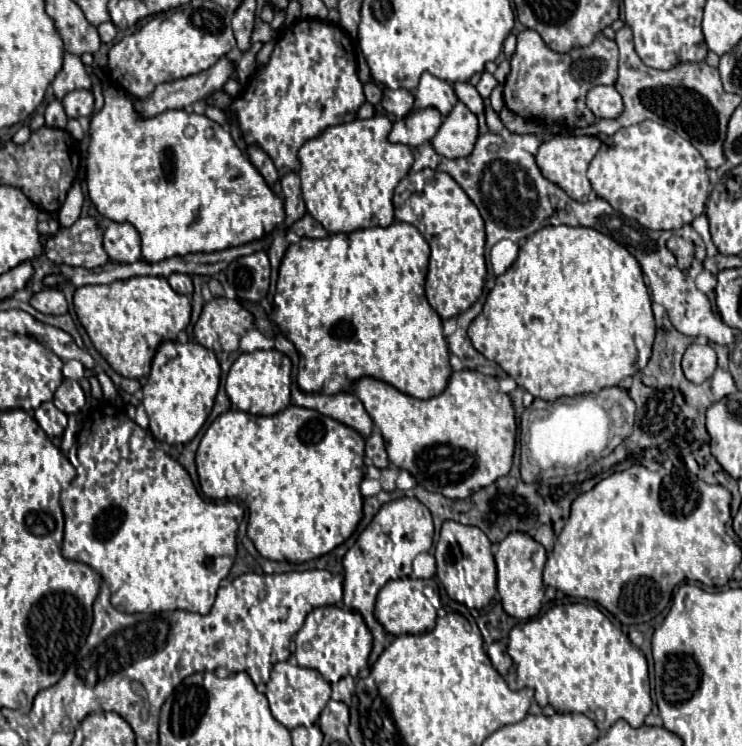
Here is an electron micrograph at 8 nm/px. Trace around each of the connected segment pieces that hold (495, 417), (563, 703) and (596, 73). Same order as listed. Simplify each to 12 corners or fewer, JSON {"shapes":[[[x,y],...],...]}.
{"shapes":[[[495,376],[429,400],[353,390],[389,462],[463,500],[511,470],[517,418]],[[595,606],[519,622],[542,707],[609,730],[651,712],[643,652]],[[601,32],[559,54],[517,34],[505,106],[573,128],[597,118],[585,96],[615,84],[617,44]]]}

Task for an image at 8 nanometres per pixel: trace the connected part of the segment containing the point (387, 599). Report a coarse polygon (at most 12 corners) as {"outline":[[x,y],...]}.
{"outline":[[434,580],[387,582],[375,602],[377,622],[393,636],[435,628]]}

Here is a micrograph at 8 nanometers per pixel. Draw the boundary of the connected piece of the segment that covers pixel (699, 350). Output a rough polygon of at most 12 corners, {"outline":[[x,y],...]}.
{"outline":[[693,342],[683,356],[687,380],[701,384],[717,370],[715,350]]}

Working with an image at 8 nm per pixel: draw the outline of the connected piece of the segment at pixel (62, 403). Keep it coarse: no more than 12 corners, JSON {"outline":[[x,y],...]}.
{"outline":[[63,380],[53,404],[65,414],[85,406],[79,382]]}

